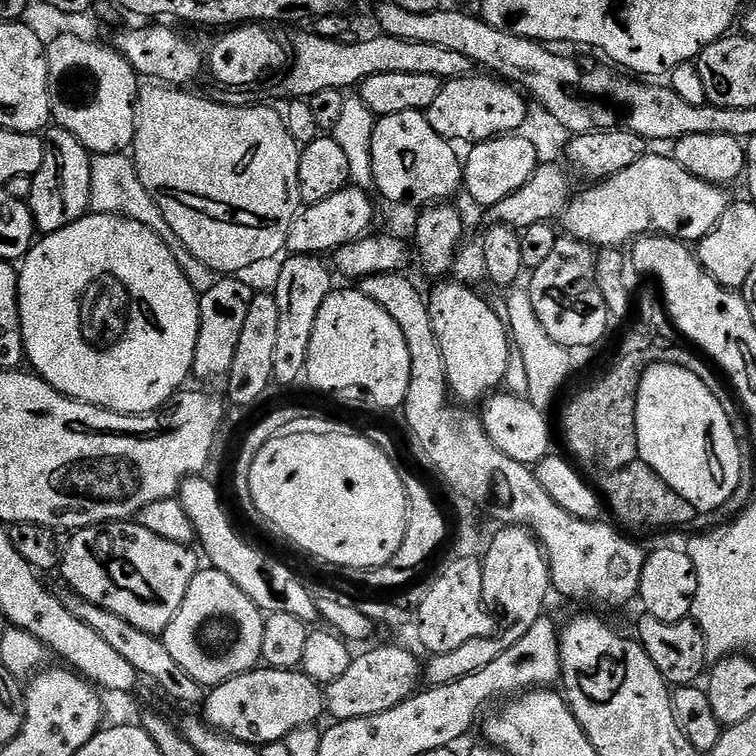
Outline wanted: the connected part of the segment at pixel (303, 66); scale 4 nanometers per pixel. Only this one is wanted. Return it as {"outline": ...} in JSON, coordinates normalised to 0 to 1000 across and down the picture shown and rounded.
{"outline":[[[413,40],[394,44],[386,58],[384,53],[386,81],[384,94],[370,111],[372,124],[376,130],[406,130],[421,124],[421,119],[466,119],[480,111],[484,103],[495,103],[495,98],[569,98],[591,108],[626,94],[624,79],[611,71],[601,71],[601,66],[569,61],[563,56],[537,56],[532,50],[496,46],[488,53],[487,49],[476,52],[471,60],[454,60],[448,53],[419,48]]]}

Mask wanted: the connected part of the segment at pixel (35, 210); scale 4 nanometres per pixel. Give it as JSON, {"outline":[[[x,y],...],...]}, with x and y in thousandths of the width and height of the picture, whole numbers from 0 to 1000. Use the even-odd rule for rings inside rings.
{"outline":[[[69,167],[57,176],[58,208],[56,220],[42,234],[42,250],[36,262],[37,275],[48,295],[48,306],[53,310],[75,307],[110,286],[118,284],[122,269],[119,267],[119,225],[122,206],[115,196],[103,188],[98,177],[86,169]]]}

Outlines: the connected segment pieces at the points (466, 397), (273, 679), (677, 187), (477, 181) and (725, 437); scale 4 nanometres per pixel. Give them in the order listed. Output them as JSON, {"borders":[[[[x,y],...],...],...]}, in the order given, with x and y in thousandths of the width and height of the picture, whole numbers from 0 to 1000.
{"borders":[[[[593,373],[578,374],[582,377],[571,392],[569,386],[565,399],[569,431],[574,431],[579,463],[585,463],[585,479],[590,479],[593,517],[610,529],[610,536],[635,532],[655,520],[672,497],[672,475],[680,471],[672,430],[668,419],[663,414],[660,418],[627,382],[614,376],[587,374]]],[[[340,881],[332,884],[325,892],[315,892],[299,902],[284,906],[271,919],[267,927],[269,951],[288,968],[298,974],[317,979],[321,984],[348,987],[351,984],[369,984],[376,981],[386,967],[417,959],[425,946],[431,942],[431,921],[425,906],[405,893],[401,886],[373,886],[372,884],[356,884]]],[[[853,204],[828,225],[798,241],[784,242],[774,254],[763,253],[743,282],[753,313],[788,331],[824,329],[848,312],[889,312],[893,317],[925,320],[960,283],[966,269],[959,250],[907,225],[888,205]]],[[[687,177],[656,180],[651,185],[640,185],[636,190],[623,192],[624,201],[612,213],[614,237],[611,239],[612,253],[619,253],[619,259],[630,270],[636,270],[636,276],[643,278],[664,262],[675,262],[680,251],[696,246],[701,241],[701,230],[714,217],[712,202],[705,190]]],[[[888,479],[862,481],[847,493],[847,509],[843,513],[843,595],[845,607],[858,614],[880,639],[926,680],[956,673],[976,648],[987,624],[966,553],[960,553],[960,542],[955,542],[955,532],[944,526],[939,511],[934,511],[923,495],[913,495],[913,489]]]]}

